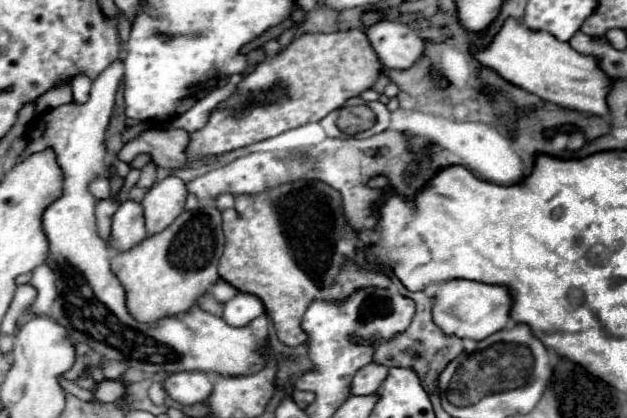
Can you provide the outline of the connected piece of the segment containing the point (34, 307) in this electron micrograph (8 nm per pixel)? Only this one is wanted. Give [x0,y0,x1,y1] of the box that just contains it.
[16,264,56,330]

